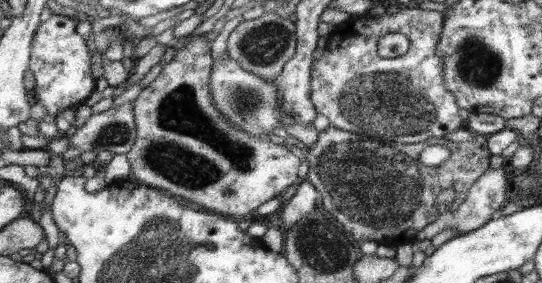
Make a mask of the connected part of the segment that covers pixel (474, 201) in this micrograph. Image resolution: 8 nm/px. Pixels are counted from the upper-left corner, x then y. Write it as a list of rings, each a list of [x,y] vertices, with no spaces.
[[[499,166],[499,168],[490,167],[486,169],[480,179],[477,179],[476,183],[473,184],[464,203],[459,205],[458,209],[453,212],[448,210],[440,213],[440,216],[432,224],[429,224],[427,228],[416,233],[416,241],[431,239],[446,228],[454,229],[456,235],[459,235],[485,225],[491,218],[497,216],[497,211],[504,207],[505,197],[507,197],[505,195],[507,193],[507,179],[510,175],[511,171],[508,166]]]

